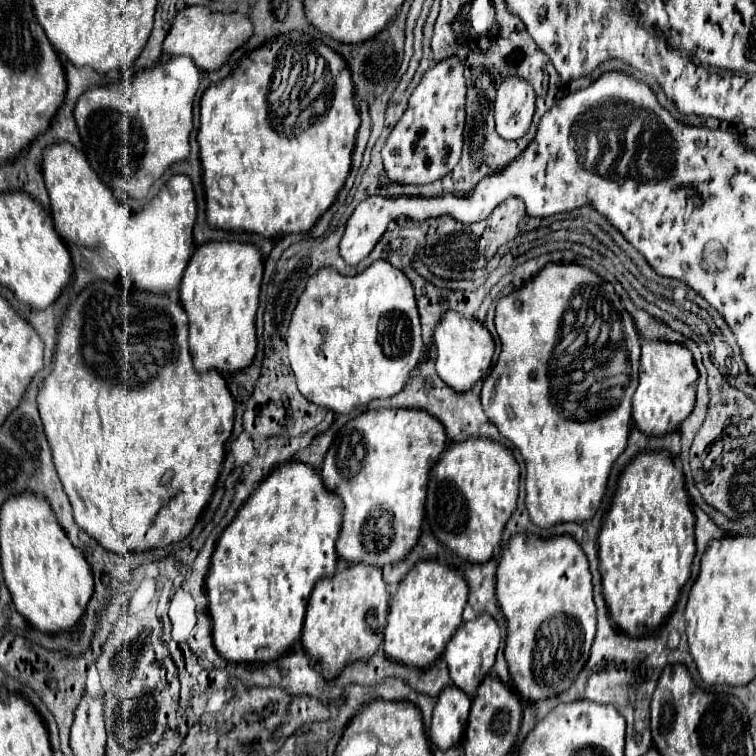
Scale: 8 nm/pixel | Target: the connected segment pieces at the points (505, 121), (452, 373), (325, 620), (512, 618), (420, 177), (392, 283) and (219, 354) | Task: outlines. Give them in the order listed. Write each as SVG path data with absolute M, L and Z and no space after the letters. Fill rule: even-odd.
M506 76L496 92L494 122L504 140L522 138L534 116L534 90L520 76Z
M446 310L442 320L434 328L436 346L436 372L454 390L470 390L474 382L488 376L494 356L494 340L482 322L476 318L464 318L460 312Z
M350 564L332 578L316 582L308 600L302 644L326 678L340 674L350 662L370 658L378 650L384 638L382 632L386 626L388 604L390 592L382 578L382 570L376 566Z
M514 534L498 558L496 594L502 614L506 616L508 636L504 658L518 694L524 700L544 700L572 686L588 662L596 634L596 606L592 600L592 576L588 558L570 534L540 538L534 534Z
M450 56L434 64L420 80L408 100L408 108L388 136L382 148L382 160L386 176L392 182L402 184L428 184L446 176L460 160L462 132L464 132L464 102L466 82L464 64Z
M376 260L358 276L342 276L336 268L322 268L308 278L304 292L298 298L286 346L298 390L318 406L336 414L348 414L358 404L368 404L376 398L392 398L402 390L410 370L424 354L414 286L406 274L394 268L388 260Z
M210 240L196 246L182 276L180 302L190 320L190 352L192 352L194 368L198 372L206 372L206 370L236 372L252 364L252 358L256 354L254 318L256 318L256 308L258 308L262 270L264 270L264 258L260 250L252 244Z

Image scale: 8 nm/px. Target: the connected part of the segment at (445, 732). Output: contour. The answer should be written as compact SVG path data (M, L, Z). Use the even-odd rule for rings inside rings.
M446 686L440 692L430 726L430 738L434 746L442 746L442 750L448 750L450 746L456 746L460 742L470 704L472 700L456 686Z

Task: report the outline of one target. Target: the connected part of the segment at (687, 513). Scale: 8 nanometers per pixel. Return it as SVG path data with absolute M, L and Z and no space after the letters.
M652 452L644 462L630 462L616 484L612 506L598 536L598 570L604 586L604 600L616 626L630 638L640 638L658 628L672 612L682 586L690 576L694 558L694 514L684 488L682 470L674 466L672 454Z

